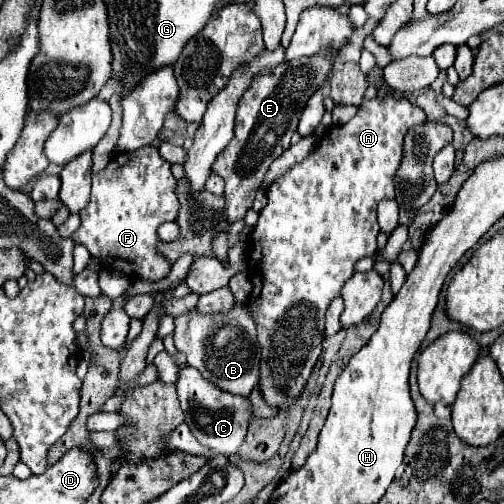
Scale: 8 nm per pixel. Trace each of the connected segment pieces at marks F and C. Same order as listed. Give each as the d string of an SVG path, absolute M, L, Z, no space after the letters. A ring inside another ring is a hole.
M144 147L136 149L136 153L116 153L110 157L110 163L104 171L96 173L92 177L92 195L88 205L80 211L82 225L72 235L72 241L76 245L88 247L90 255L100 261L104 269L118 271L120 275L128 277L130 281L146 281L146 283L158 283L170 275L172 261L168 261L164 255L158 253L158 227L168 221L176 221L180 203L176 199L176 179L170 171L170 163L166 163L156 147Z
M184 365L178 369L178 381L176 381L176 391L180 405L186 415L186 423L196 437L200 445L210 449L214 455L224 455L230 459L234 453L238 453L244 437L248 423L252 419L252 407L250 401L240 401L240 397L232 397L228 393L220 393L216 385L206 381L194 367Z

